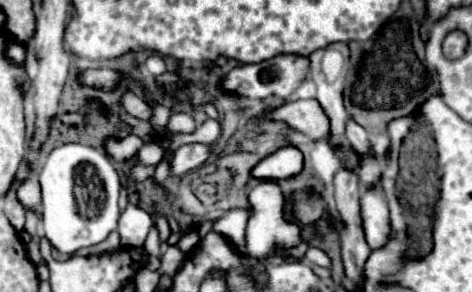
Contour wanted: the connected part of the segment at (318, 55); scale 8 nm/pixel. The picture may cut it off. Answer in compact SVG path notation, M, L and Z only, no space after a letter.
M331 44L327 48L315 50L311 56L311 78L317 84L315 98L321 102L325 114L331 120L331 146L341 146L345 140L345 122L347 112L343 106L343 78L351 68L349 54L343 52L343 46Z

